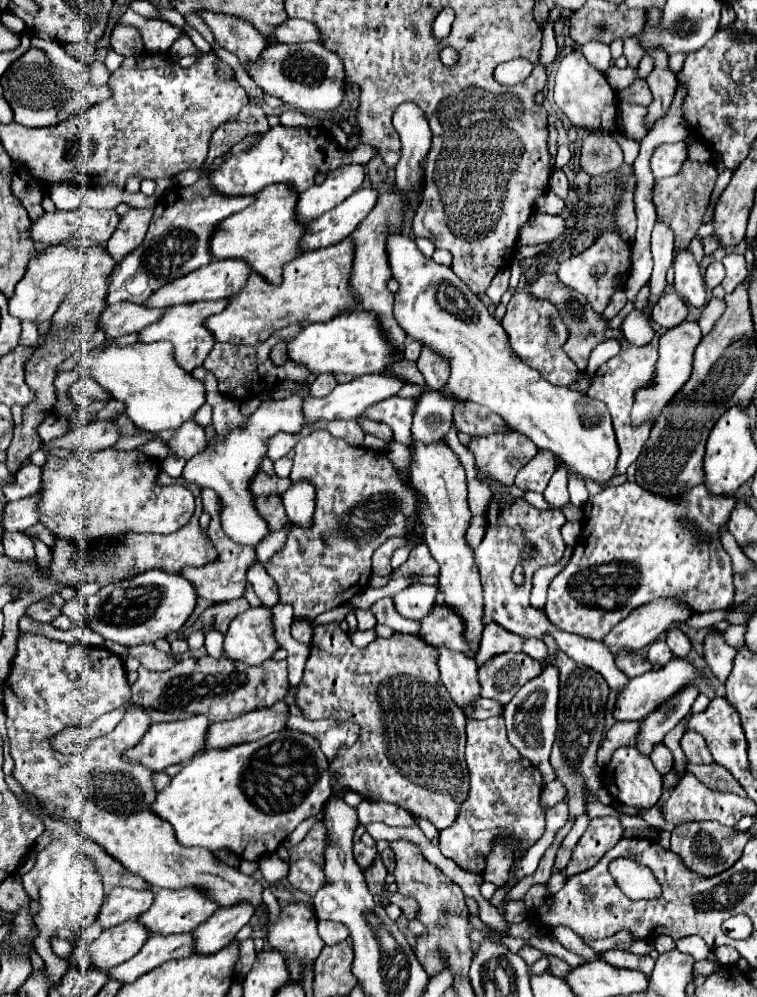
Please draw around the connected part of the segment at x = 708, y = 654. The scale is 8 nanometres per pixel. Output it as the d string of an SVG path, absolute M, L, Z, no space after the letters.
M712 630L704 638L702 646L704 646L704 660L710 666L710 670L714 672L714 676L720 682L726 682L726 678L732 670L732 660L736 656L736 648L726 642L724 632L720 632L720 630Z

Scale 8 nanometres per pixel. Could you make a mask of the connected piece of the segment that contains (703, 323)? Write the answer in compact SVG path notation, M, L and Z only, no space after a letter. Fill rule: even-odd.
M718 298L708 300L708 304L703 307L701 317L698 320L703 335L708 334L712 330L712 326L716 324L716 320L724 314L724 306L726 306L724 300L718 300Z

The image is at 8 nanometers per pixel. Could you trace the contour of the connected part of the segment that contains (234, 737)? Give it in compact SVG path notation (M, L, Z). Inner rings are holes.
M280 702L268 710L252 710L252 714L242 714L240 718L216 722L208 730L206 748L228 748L234 744L260 740L272 732L282 732L286 730L288 716L290 712L286 702Z

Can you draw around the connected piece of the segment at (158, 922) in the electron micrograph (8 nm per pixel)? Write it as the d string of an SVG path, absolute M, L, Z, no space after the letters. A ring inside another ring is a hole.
M188 886L184 890L156 890L154 904L140 916L140 922L152 934L192 932L216 912L216 902L204 898L200 890Z

